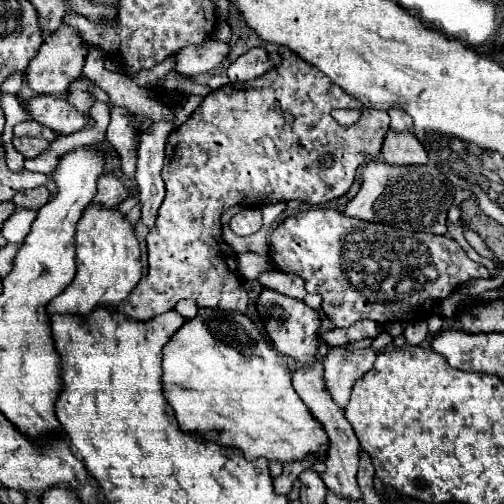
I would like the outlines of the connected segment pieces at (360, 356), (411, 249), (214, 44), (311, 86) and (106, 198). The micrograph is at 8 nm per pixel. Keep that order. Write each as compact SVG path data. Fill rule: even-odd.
M344 344L328 350L328 356L324 358L324 380L336 404L348 404L354 382L372 368L374 360L376 352L372 354L372 348L352 350Z
M308 208L288 216L270 234L268 258L276 270L300 276L308 294L320 294L324 316L336 328L348 328L358 320L374 320L376 324L410 320L416 314L430 312L436 302L448 298L460 284L474 278L490 278L484 266L472 262L466 252L446 236L396 230L384 224L350 218L336 208Z
M206 40L200 46L188 46L174 54L174 72L186 78L206 74L214 70L228 54L228 44L218 44L218 40Z
M278 48L278 54L282 56L282 62L278 66L274 66L272 70L268 70L264 76L258 76L254 80L248 82L240 82L240 84L226 84L214 92L210 92L204 102L196 108L196 112L176 130L172 130L168 144L166 144L166 162L162 168L162 178L166 184L166 198L158 210L158 220L156 226L150 230L150 234L146 236L146 244L148 244L148 274L142 276L142 280L136 284L136 288L118 304L118 312L134 318L134 320L148 320L154 318L160 312L172 310L178 300L184 298L196 298L198 300L198 308L220 308L220 310L234 310L234 312L246 312L248 308L248 294L242 286L242 280L238 276L238 264L236 264L236 254L234 250L224 244L222 240L222 224L220 224L220 216L226 208L236 206L236 204L244 204L244 206L252 206L252 208L262 208L264 204L270 202L290 202L290 200L300 200L306 204L324 204L332 198L338 198L342 194L348 192L348 188L354 182L356 170L360 164L364 164L364 160L376 160L384 142L384 136L388 132L388 124L390 124L390 116L384 110L372 110L372 108L364 108L364 104L360 104L360 100L356 100L354 96L348 96L342 88L336 88L336 84L332 84L322 72L316 72L316 68L310 68L310 64L304 64L302 60L296 58L294 52L290 52L290 48ZM334 108L358 108L362 112L360 120L348 128L340 126L334 118L332 118L332 110Z
M106 174L106 176L100 176L98 180L98 194L96 194L96 200L94 202L100 202L104 206L120 206L126 198L128 198L128 188L124 186L124 182L112 174Z

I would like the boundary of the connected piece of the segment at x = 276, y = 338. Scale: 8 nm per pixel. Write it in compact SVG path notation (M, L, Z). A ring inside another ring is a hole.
M262 290L260 300L258 300L258 312L264 320L264 326L266 326L270 340L276 344L276 350L280 354L292 358L300 366L316 362L318 332L320 332L320 316L316 310L308 308L302 300L288 298L284 294L274 292L274 290Z

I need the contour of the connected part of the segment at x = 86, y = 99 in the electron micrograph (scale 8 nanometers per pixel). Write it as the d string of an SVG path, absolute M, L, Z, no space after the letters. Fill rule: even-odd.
M78 78L72 88L68 88L68 96L66 100L78 110L78 112L88 112L94 104L94 96L92 96L92 82L88 78Z

